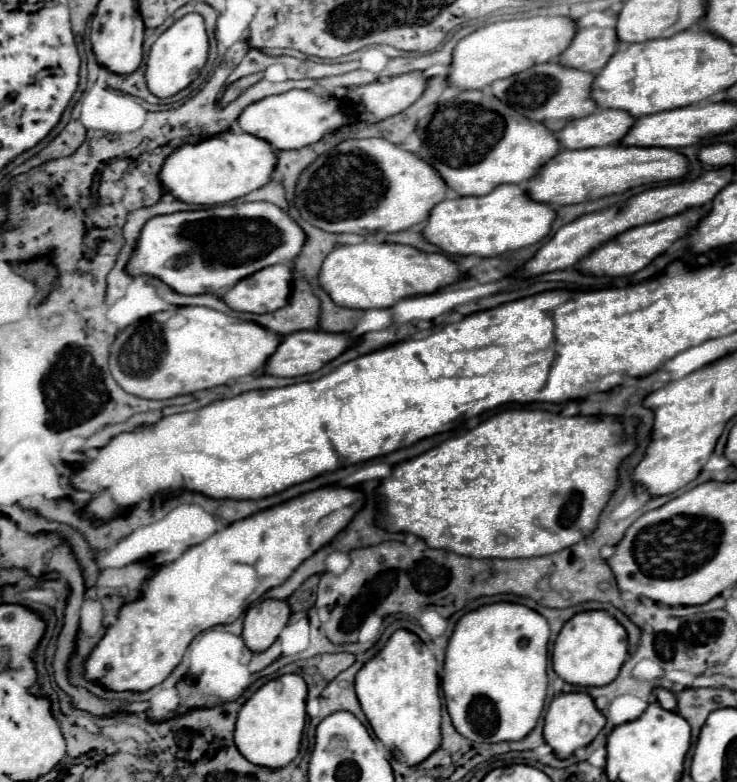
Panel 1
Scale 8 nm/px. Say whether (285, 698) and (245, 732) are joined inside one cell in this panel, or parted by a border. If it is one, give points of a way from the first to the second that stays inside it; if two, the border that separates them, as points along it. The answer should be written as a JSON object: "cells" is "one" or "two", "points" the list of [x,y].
{"cells":"one","points":[[272,724]]}

